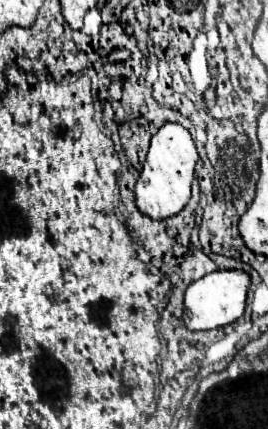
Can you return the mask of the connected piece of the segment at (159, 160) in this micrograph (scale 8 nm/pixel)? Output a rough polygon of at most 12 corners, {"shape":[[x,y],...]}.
{"shape":[[165,123],[135,185],[153,221],[191,197],[199,155],[189,131]]}

